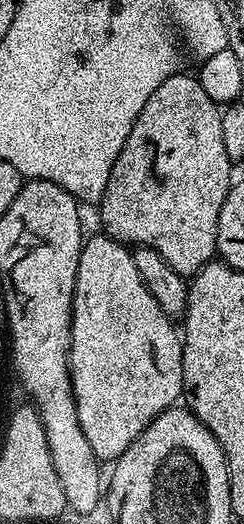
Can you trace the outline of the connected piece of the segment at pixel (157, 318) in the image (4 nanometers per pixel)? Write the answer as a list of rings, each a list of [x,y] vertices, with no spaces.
[[[97,234],[83,241],[78,258],[76,289],[72,303],[72,345],[68,351],[68,366],[72,369],[72,393],[76,399],[78,422],[90,450],[97,460],[115,462],[162,414],[181,399],[182,382],[181,333],[172,325],[173,317],[158,306],[154,294],[142,282],[138,266],[134,266],[129,245],[110,236]]]

